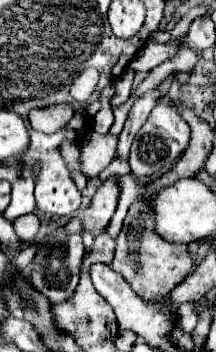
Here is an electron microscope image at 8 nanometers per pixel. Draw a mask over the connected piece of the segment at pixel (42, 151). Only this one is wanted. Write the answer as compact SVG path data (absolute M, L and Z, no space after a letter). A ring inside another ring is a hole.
M79 121L79 127L63 127L57 133L45 135L45 133L35 133L29 129L29 151L26 152L20 162L22 163L36 163L41 161L40 174L37 177L37 187L35 187L35 199L37 199L37 211L41 213L51 213L51 215L71 215L79 209L81 205L81 191L75 187L75 183L69 177L69 169L59 153L59 145L63 141L77 141L85 135L85 127L81 127L83 123Z

